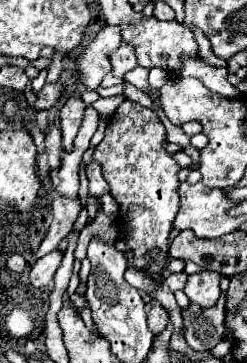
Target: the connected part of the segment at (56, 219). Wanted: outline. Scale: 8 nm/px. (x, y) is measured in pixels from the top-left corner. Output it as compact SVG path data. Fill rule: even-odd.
M57 196L51 204L51 212L53 212L53 222L51 222L51 228L47 232L47 238L41 242L40 247L35 252L34 262L29 264L32 268L34 263L48 254L57 250L59 242L71 232L79 212L83 210L83 204L79 198L67 198L67 196ZM41 254L41 255L40 255Z

